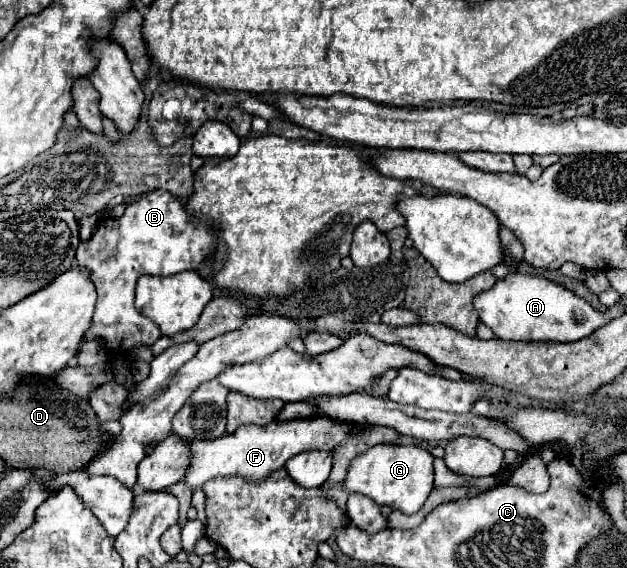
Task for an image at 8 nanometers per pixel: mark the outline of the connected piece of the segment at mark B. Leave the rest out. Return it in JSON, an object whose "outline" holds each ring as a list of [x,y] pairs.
{"outline":[[[167,190],[147,192],[137,202],[129,204],[121,218],[107,218],[103,222],[99,222],[95,234],[87,242],[81,242],[77,248],[77,264],[91,270],[91,278],[93,278],[93,282],[97,286],[97,294],[99,294],[93,324],[85,334],[85,340],[101,338],[113,356],[117,356],[137,344],[151,346],[161,336],[161,332],[151,320],[143,318],[133,304],[137,278],[143,274],[171,276],[171,274],[177,274],[183,270],[195,270],[203,258],[211,256],[213,248],[215,248],[215,234],[207,228],[207,222],[203,218],[191,218],[185,212],[185,204],[175,200],[175,196],[171,196]]]}

